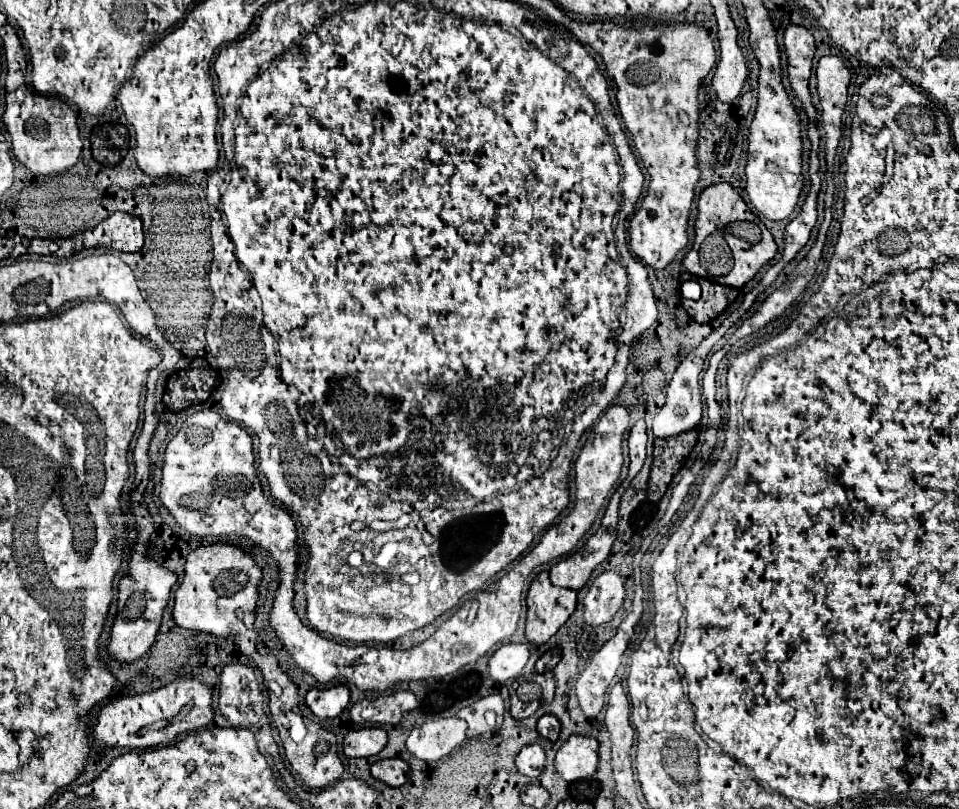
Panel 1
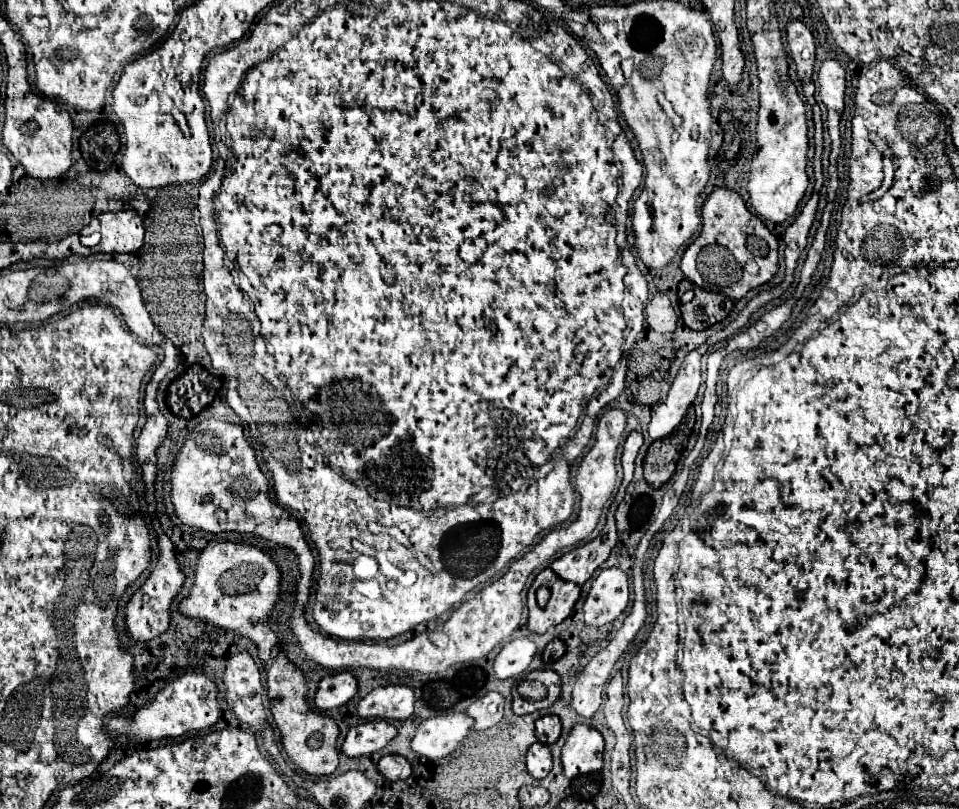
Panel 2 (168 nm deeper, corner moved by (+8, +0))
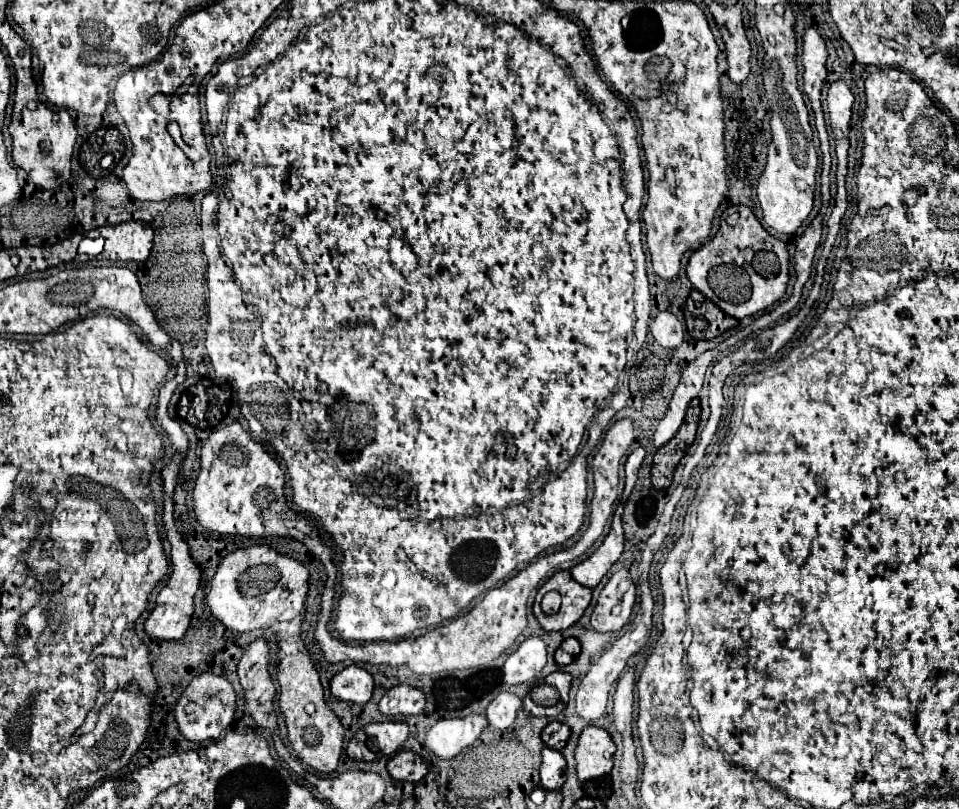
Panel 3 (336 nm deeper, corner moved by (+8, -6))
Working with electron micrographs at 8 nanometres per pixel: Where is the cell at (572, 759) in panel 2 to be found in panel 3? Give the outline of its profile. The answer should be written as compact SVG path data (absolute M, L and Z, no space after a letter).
M586 727L574 749L578 779L588 781L610 773L614 751L616 751L616 745L612 743L612 737L606 729Z

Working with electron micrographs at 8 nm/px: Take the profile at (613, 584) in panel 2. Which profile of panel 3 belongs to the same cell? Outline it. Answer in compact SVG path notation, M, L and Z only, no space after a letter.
M626 569L616 571L598 597L598 603L590 617L590 625L600 633L622 629L630 619L634 601L636 585L630 573Z

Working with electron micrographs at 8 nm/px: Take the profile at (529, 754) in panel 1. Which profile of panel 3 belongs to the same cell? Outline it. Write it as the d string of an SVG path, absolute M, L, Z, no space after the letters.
M542 749L542 765L540 765L540 785L544 789L558 789L564 783L562 771L566 769L566 761L560 751Z

